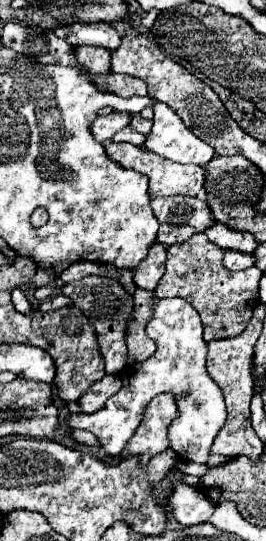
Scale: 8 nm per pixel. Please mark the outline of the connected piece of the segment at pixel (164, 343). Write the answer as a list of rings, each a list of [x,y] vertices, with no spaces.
[[[157,299],[153,301],[153,317],[149,325],[145,325],[145,333],[149,333],[149,339],[157,343],[157,351],[151,359],[125,367],[121,377],[121,391],[113,395],[103,409],[99,409],[93,415],[85,413],[70,413],[67,417],[67,427],[71,429],[87,429],[91,431],[103,445],[105,455],[121,455],[121,449],[125,443],[133,437],[137,431],[143,411],[149,405],[149,401],[155,395],[161,393],[173,393],[177,395],[177,407],[179,415],[169,427],[169,447],[187,461],[193,463],[207,463],[209,461],[209,449],[213,445],[215,435],[225,423],[227,411],[221,389],[211,381],[205,359],[207,359],[207,343],[203,341],[203,327],[199,313],[191,307],[191,303],[183,299]]]

